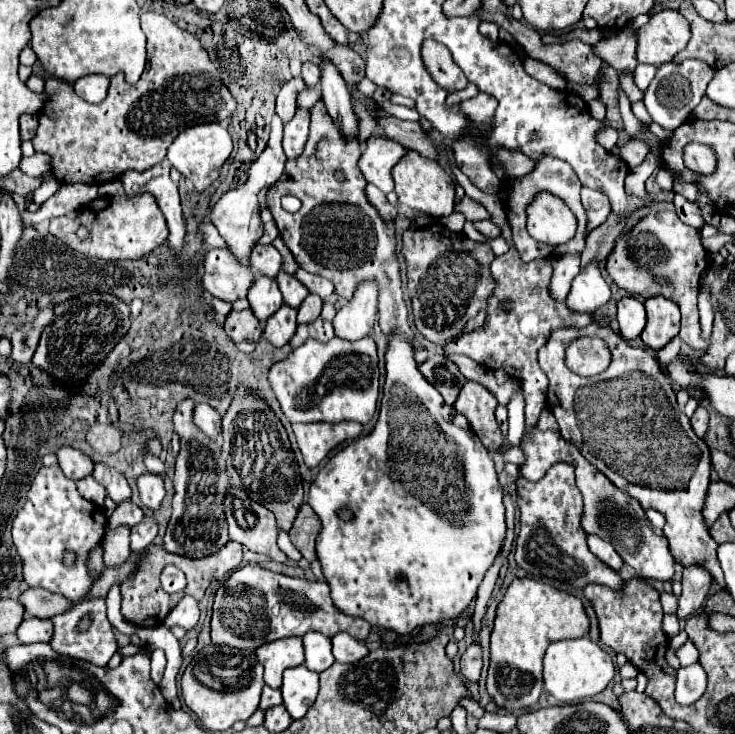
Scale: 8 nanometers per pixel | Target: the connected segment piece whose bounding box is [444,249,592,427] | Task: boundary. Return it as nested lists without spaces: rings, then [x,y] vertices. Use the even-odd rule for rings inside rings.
[[[516,249],[496,257],[492,263],[492,277],[496,281],[494,295],[488,301],[488,321],[484,329],[466,335],[466,341],[452,341],[444,347],[444,355],[466,355],[478,365],[496,371],[503,369],[520,381],[525,401],[526,427],[534,427],[538,415],[546,407],[546,387],[549,381],[538,363],[538,350],[550,337],[550,329],[586,327],[592,315],[570,313],[564,303],[558,303],[548,293],[552,265],[548,259],[522,263]]]

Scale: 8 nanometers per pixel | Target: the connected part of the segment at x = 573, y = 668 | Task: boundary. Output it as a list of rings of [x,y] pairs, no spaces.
[[[588,637],[552,643],[544,655],[544,687],[562,703],[576,703],[602,693],[612,681],[614,673],[616,667],[610,653],[592,643]]]

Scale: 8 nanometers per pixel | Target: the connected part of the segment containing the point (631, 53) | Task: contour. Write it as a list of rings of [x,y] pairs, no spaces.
[[[624,27],[616,37],[600,39],[592,45],[594,53],[598,53],[604,61],[608,62],[618,72],[627,70],[633,73],[638,62],[636,59],[636,39],[634,29]]]

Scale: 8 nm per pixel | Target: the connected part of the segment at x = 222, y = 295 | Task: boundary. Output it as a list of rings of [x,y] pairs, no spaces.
[[[210,249],[204,257],[204,289],[222,301],[236,301],[244,299],[250,285],[252,285],[252,271],[250,267],[240,265],[228,249]]]

